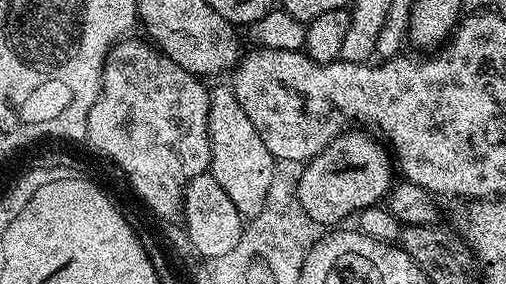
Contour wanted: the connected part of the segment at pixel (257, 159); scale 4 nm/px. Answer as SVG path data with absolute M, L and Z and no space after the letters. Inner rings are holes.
M231 87L211 89L208 129L212 135L210 175L218 182L218 186L222 186L222 190L226 190L230 202L234 202L241 216L254 217L260 211L262 203L273 195L272 184L278 164L272 159L270 150L266 150L266 142L258 138L258 130L254 130L254 122L246 118L246 110L238 106L238 98Z

